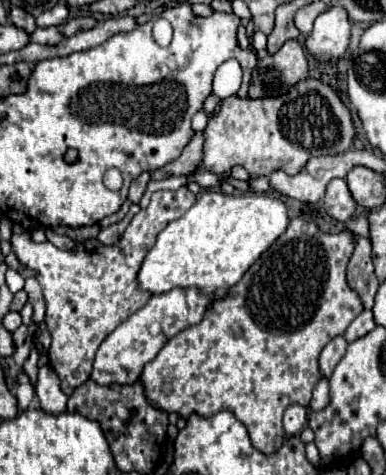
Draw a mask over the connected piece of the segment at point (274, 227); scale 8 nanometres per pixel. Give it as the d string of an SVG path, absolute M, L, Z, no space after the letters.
M206 191L196 205L158 235L138 273L140 289L152 295L174 287L198 287L200 291L230 289L286 231L288 223L286 203L270 193L224 195L222 191Z

